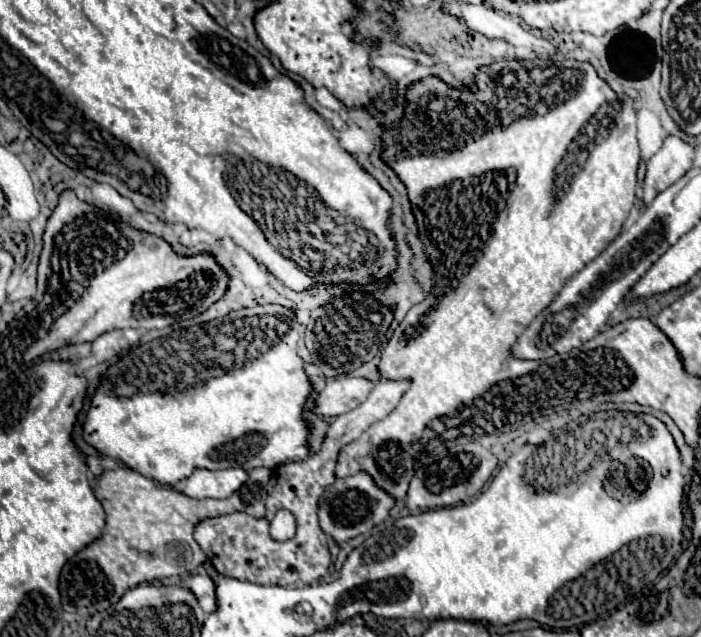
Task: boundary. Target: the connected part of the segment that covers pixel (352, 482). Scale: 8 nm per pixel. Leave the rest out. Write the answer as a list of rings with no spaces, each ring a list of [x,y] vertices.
[[[358,472],[348,478],[338,478],[334,484],[330,484],[324,490],[324,494],[318,502],[320,526],[336,542],[346,542],[350,538],[370,532],[374,526],[378,526],[388,516],[388,512],[394,504],[396,504],[396,500],[392,496],[388,496],[384,490],[380,490],[366,472]]]

